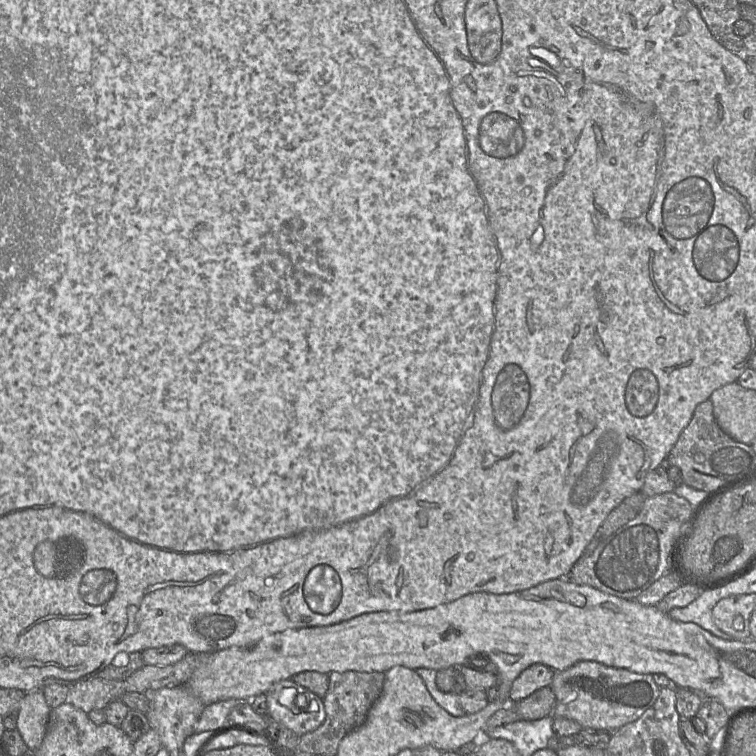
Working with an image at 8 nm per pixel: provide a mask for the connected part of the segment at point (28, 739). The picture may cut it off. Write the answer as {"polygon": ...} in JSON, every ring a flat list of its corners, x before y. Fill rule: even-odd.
{"polygon":[[42,690,27,692,17,712,17,730,29,752,35,752,43,742,51,708]]}

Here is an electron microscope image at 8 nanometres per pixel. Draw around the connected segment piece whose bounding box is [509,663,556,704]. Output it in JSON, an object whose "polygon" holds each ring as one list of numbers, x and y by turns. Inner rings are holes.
{"polygon":[[544,664,530,665,513,681,509,693,509,704,516,704,535,691,550,686,555,673]]}

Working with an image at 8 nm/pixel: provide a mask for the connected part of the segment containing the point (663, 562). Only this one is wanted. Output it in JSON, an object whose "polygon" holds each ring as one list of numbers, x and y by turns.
{"polygon":[[674,492,645,498,636,517,600,540,592,552,587,552,586,549,565,578,613,596,636,599,667,573,669,553,683,533,692,510,692,505]]}

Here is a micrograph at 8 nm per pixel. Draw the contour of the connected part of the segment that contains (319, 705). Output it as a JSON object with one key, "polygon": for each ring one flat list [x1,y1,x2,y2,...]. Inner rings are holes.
{"polygon":[[291,679,274,684,265,695,266,716,298,736,316,730,325,720,323,700]]}

